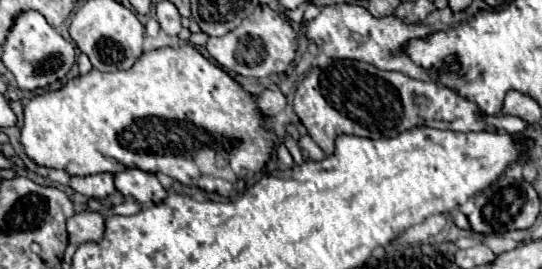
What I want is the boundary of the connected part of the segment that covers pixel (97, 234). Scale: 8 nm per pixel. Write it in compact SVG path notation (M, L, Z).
M76 212L72 218L66 220L68 226L68 240L74 246L84 242L100 242L104 234L104 218L96 212Z

